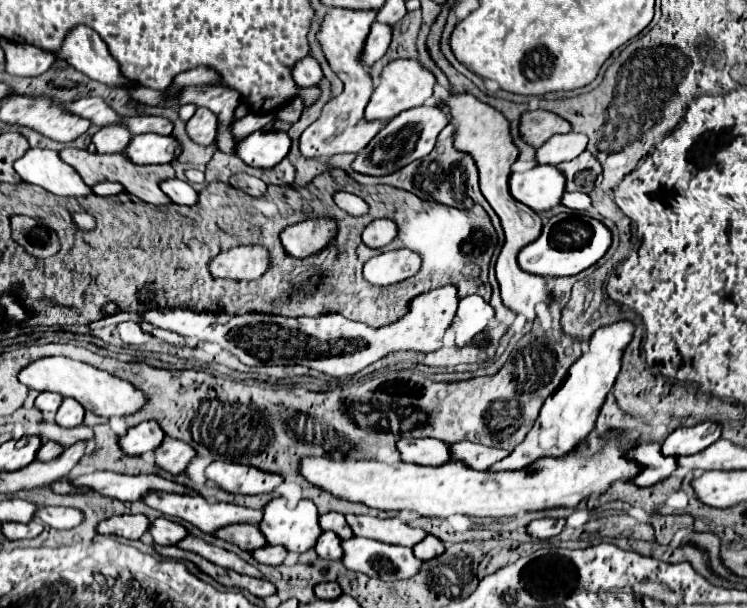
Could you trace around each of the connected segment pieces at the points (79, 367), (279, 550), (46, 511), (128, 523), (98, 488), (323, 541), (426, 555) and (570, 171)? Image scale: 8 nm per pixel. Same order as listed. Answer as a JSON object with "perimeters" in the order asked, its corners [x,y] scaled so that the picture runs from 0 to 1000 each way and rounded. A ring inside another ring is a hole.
{"perimeters":[[[[59,586],[51,589],[46,595],[40,595],[35,605],[29,605],[24,612],[24,625],[29,632],[35,632],[43,641],[59,645],[59,641],[70,641],[83,648],[86,655],[99,655],[104,658],[115,674],[131,681],[131,684],[166,684],[166,681],[177,681],[182,678],[190,664],[193,664],[193,648],[185,645],[174,628],[169,625],[158,625],[155,618],[150,618],[147,612],[131,609],[120,599],[104,595],[104,592],[94,592],[88,586]]],[[[353,898],[353,901],[345,901],[337,908],[340,918],[348,924],[348,928],[361,928],[361,931],[372,931],[380,924],[380,918],[386,914],[383,901],[378,898]]],[[[80,832],[54,836],[54,839],[48,842],[48,849],[51,849],[59,862],[64,862],[64,865],[70,865],[70,868],[78,868],[78,872],[99,868],[99,865],[104,865],[104,862],[112,855],[110,842],[104,842],[102,836],[80,836]]],[[[190,845],[182,849],[150,849],[131,862],[134,878],[155,878],[174,888],[185,888],[201,868],[201,855]]],[[[123,776],[96,789],[102,799],[118,799],[126,809],[158,822],[187,822],[195,809],[233,809],[233,813],[262,813],[257,803],[222,789],[212,780],[155,780],[155,776]]],[[[431,875],[423,891],[423,911],[434,921],[455,921],[458,918],[458,888],[447,882],[447,875]]],[[[570,882],[570,888],[565,888],[565,891],[560,891],[554,898],[554,911],[562,921],[576,921],[581,914],[589,914],[594,905],[597,905],[594,891],[589,885],[584,885],[584,882]]],[[[779,250],[768,263],[747,270],[747,276],[758,286],[760,316],[790,316],[806,299],[806,270],[801,270],[790,250]]]]}

